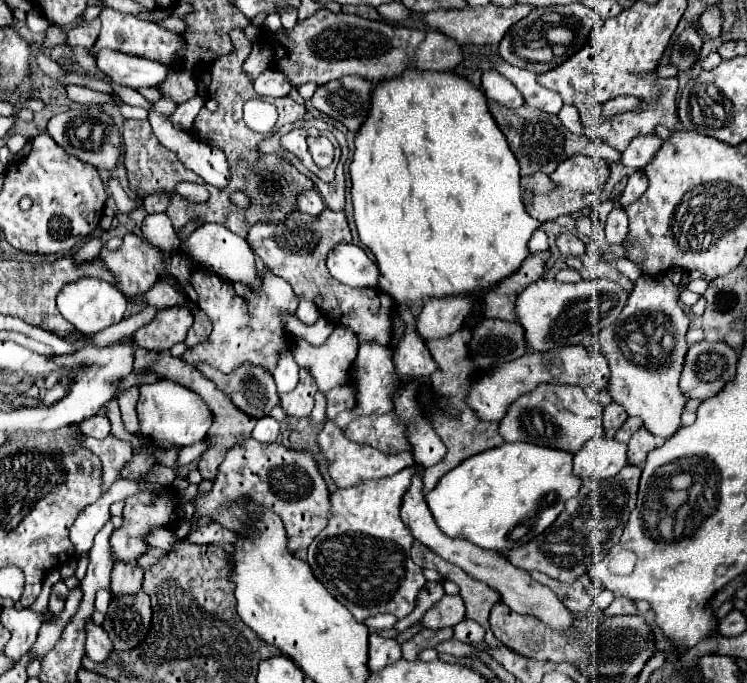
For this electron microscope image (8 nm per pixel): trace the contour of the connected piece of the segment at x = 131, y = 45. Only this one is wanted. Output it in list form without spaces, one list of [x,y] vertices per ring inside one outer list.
[[[103,8],[99,18],[103,22],[103,28],[99,32],[99,38],[97,38],[95,46],[89,50],[89,54],[93,58],[97,56],[97,52],[101,48],[109,48],[109,50],[131,54],[131,56],[149,58],[149,60],[155,60],[155,62],[161,62],[161,64],[171,64],[171,62],[177,62],[177,56],[183,50],[185,40],[181,38],[181,34],[175,34],[175,32],[163,28],[163,26],[139,20],[139,18],[131,16],[131,14],[123,14],[123,12],[117,12],[113,8]]]

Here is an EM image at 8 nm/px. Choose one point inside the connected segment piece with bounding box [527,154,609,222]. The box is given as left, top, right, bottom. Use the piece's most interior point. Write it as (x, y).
(574, 177)

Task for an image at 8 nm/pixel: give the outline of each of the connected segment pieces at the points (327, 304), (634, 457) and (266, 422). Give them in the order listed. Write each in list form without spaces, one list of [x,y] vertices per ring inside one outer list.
[[[325,208],[319,216],[295,212],[281,222],[257,222],[249,230],[247,242],[251,250],[263,258],[269,270],[285,278],[301,300],[311,300],[313,304],[317,304],[327,320],[337,326],[349,326],[351,330],[357,330],[361,342],[365,338],[373,338],[373,342],[381,342],[383,346],[389,344],[393,326],[393,298],[389,298],[381,290],[345,286],[327,272],[325,260],[329,250],[333,250],[341,242],[351,242],[351,230],[343,210],[333,212]]]
[[[639,430],[631,442],[629,442],[629,450],[627,450],[627,464],[631,466],[643,466],[647,454],[655,448],[655,438],[647,432],[647,430]]]
[[[265,416],[265,418],[257,420],[257,426],[253,430],[253,438],[259,442],[275,442],[279,432],[281,432],[281,424],[275,418]]]

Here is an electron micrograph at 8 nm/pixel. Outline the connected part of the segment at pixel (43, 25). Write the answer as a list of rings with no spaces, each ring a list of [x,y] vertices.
[[[31,9],[27,12],[26,24],[35,33],[46,32],[49,28],[49,21],[38,9]]]

